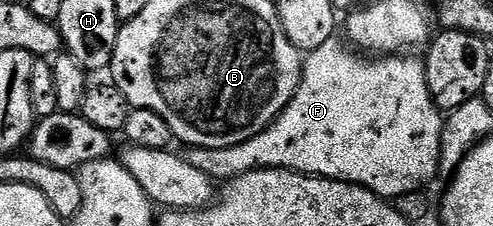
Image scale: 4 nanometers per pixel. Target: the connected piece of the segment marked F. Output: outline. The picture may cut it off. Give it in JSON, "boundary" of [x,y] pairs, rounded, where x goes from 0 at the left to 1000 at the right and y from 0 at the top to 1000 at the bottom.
{"boundary":[[[677,168],[655,186],[655,204],[647,204],[647,221],[629,230],[617,252],[611,292],[611,358],[590,434],[590,451],[582,451],[576,487],[533,580],[517,593],[517,611],[509,611],[501,628],[485,628],[473,655],[394,655],[383,646],[371,673],[375,708],[387,717],[387,735],[396,735],[396,752],[412,752],[412,770],[420,770],[436,805],[462,805],[481,779],[527,743],[580,743],[592,761],[611,761],[619,779],[655,779],[663,796],[694,796],[706,814],[726,814],[775,876],[803,876],[817,858],[856,845],[864,827],[860,814],[878,774],[888,774],[895,735],[895,597],[903,553],[899,500],[874,434],[874,398],[866,381],[860,261],[846,252],[844,265],[838,252],[844,243],[838,239],[751,257],[746,243],[718,221],[698,173],[692,173],[694,181],[690,173]]]}

